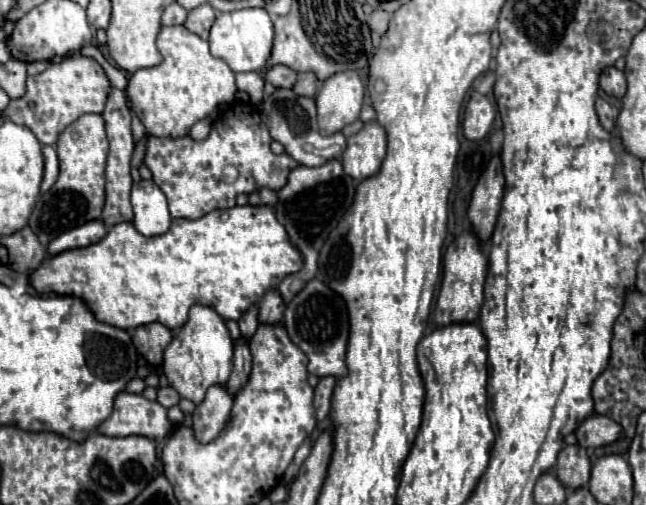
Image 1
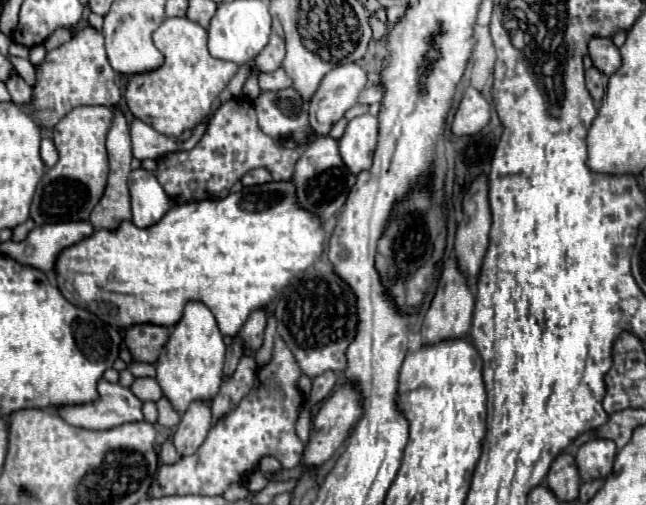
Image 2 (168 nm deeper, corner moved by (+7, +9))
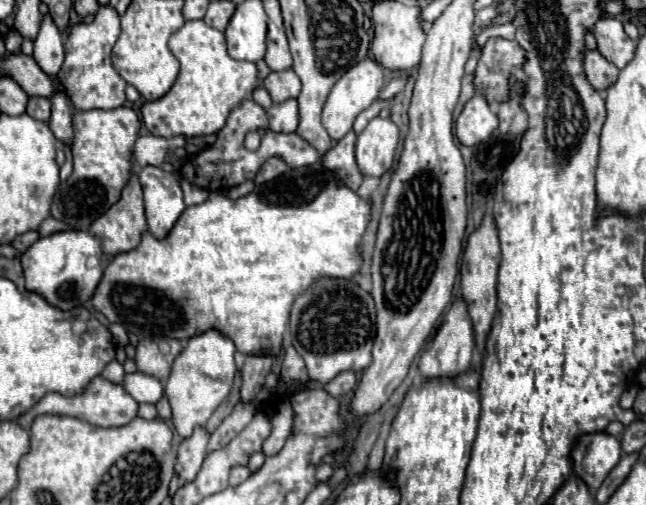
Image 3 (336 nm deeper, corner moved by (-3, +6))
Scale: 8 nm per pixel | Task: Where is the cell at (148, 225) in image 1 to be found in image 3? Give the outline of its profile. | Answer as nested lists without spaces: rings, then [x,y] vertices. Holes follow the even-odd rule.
[[[148,165],[140,169],[138,179],[144,189],[144,205],[150,233],[156,239],[164,239],[186,209],[180,187],[180,173],[166,173],[160,167]]]

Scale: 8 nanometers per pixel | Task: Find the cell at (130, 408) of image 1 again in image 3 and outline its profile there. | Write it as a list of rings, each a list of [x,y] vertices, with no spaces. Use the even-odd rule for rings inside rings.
[[[94,377],[88,387],[80,393],[80,395],[72,395],[72,397],[66,397],[66,395],[60,395],[60,393],[48,393],[44,395],[44,399],[40,399],[40,403],[36,403],[34,407],[30,407],[24,415],[18,417],[18,423],[24,427],[24,429],[30,429],[32,421],[38,417],[38,415],[44,415],[44,413],[52,413],[52,415],[68,415],[68,417],[78,417],[82,421],[88,421],[92,425],[98,425],[98,427],[120,427],[120,425],[126,425],[130,423],[136,415],[138,415],[138,403],[124,391],[122,385],[118,383],[112,383],[104,377]]]

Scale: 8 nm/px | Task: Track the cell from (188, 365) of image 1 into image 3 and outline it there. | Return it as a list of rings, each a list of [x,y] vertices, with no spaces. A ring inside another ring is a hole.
[[[210,329],[198,337],[192,337],[186,349],[176,357],[172,373],[166,381],[166,397],[172,405],[172,423],[180,437],[190,437],[196,427],[204,427],[216,407],[230,395],[236,373],[234,353],[234,343]]]

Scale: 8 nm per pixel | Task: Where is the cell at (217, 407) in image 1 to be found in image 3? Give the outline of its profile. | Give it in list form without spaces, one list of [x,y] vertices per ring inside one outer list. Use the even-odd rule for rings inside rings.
[[[196,427],[194,435],[190,439],[184,439],[178,447],[178,459],[176,459],[176,467],[174,473],[178,475],[178,479],[182,479],[184,483],[190,483],[200,467],[202,461],[206,457],[206,445],[208,445],[208,431],[204,427]]]

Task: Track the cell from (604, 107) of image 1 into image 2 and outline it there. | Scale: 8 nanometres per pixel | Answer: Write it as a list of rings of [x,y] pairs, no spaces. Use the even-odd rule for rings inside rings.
[[[590,68],[586,72],[586,88],[588,88],[588,92],[590,92],[590,96],[592,96],[592,100],[594,100],[596,106],[602,102],[606,84],[608,84],[608,76],[600,74],[596,68]]]

